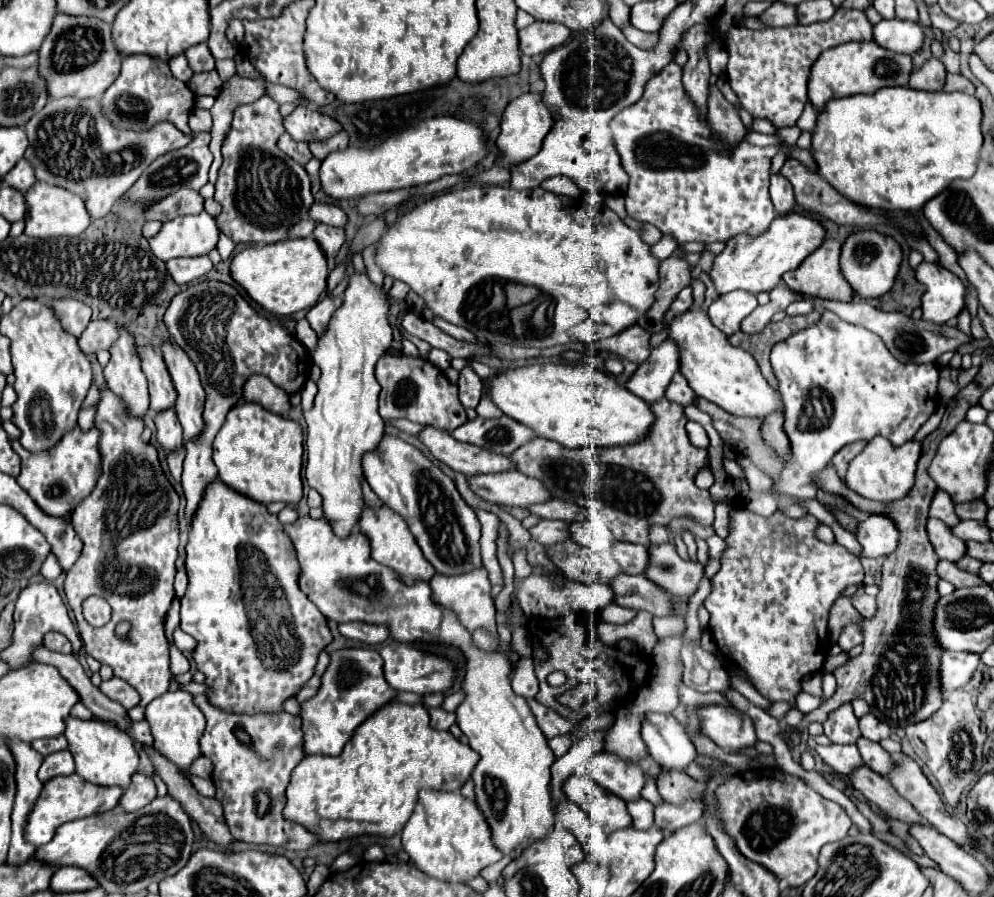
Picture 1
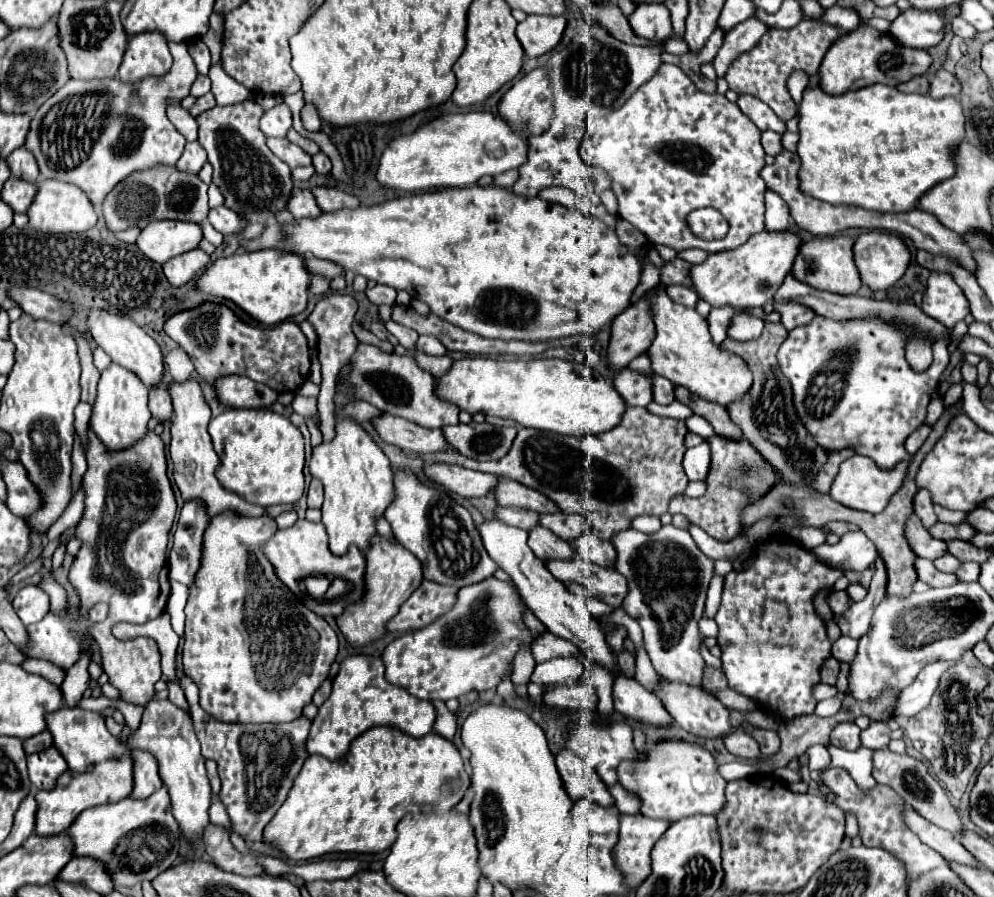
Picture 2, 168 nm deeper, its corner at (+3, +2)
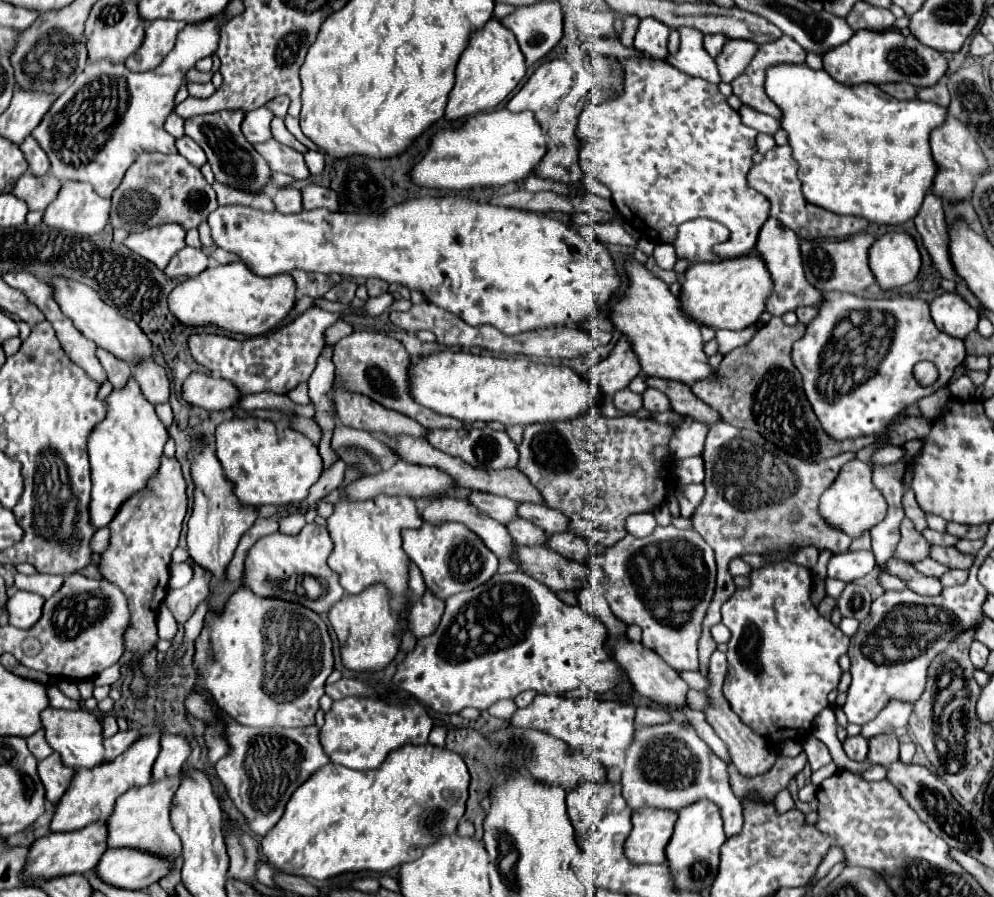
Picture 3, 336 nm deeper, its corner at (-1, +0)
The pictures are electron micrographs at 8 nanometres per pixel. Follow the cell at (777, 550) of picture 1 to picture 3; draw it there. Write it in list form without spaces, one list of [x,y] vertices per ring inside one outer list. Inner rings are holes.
[[[777,562],[753,570],[749,578],[751,586],[737,590],[721,608],[723,624],[731,630],[723,694],[739,720],[775,746],[813,730],[815,716],[829,706],[827,694],[839,684],[839,656],[847,654],[849,638],[811,604],[807,568]]]

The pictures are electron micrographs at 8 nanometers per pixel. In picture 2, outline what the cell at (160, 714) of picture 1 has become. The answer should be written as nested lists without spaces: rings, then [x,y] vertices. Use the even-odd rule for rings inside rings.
[[[151,700],[145,706],[139,730],[133,734],[133,740],[125,742],[125,746],[129,746],[129,750],[139,748],[155,754],[155,760],[159,762],[159,776],[171,796],[175,820],[189,840],[201,836],[209,824],[207,808],[211,802],[211,786],[205,774],[205,758],[201,756],[201,746],[193,730],[191,714],[177,708],[171,700]]]

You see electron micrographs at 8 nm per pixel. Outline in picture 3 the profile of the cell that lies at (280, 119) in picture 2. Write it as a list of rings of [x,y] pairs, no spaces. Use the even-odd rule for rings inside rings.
[[[265,106],[259,108],[259,110],[245,112],[245,118],[243,118],[243,136],[251,144],[267,142],[271,138],[271,130],[269,130],[271,118],[273,118],[273,114]]]

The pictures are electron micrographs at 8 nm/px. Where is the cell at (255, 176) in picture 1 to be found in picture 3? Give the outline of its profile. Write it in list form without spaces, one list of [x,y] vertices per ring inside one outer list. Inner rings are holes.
[[[221,110],[215,114],[187,118],[183,128],[185,128],[185,136],[193,138],[207,154],[207,162],[211,164],[211,170],[217,182],[239,188],[239,190],[247,190],[247,192],[261,192],[265,186],[269,186],[271,170],[263,160],[263,156],[257,154],[241,134],[241,128],[239,128],[241,120],[243,120],[241,110]]]

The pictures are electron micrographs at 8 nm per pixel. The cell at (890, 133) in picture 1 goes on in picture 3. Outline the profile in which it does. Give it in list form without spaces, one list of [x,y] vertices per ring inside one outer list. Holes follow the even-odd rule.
[[[773,64],[767,68],[765,92],[781,110],[781,128],[789,136],[789,146],[797,162],[797,176],[809,204],[841,216],[857,216],[871,224],[897,226],[919,212],[923,196],[931,190],[937,166],[931,158],[929,132],[945,122],[947,108],[931,102],[899,102],[881,92],[875,84],[845,86],[835,82],[825,70],[811,70],[807,64]]]

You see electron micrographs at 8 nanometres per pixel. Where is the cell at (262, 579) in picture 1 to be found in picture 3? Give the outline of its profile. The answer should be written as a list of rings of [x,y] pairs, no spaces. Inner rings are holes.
[[[239,586],[231,600],[227,600],[223,614],[209,614],[205,624],[207,626],[203,626],[203,632],[195,642],[197,652],[193,666],[199,672],[199,682],[203,684],[203,688],[207,688],[217,706],[227,716],[243,726],[253,728],[305,728],[315,724],[319,698],[325,694],[325,680],[333,672],[333,654],[327,626],[313,610],[301,604],[259,598],[245,586]]]

